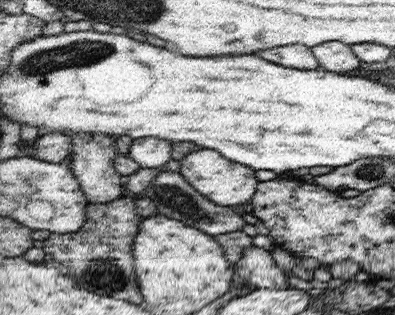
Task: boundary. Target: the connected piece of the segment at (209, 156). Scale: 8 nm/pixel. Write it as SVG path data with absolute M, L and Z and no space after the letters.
M196 150L196 152L190 152L182 160L180 174L188 180L188 184L194 186L208 200L233 208L239 208L246 204L254 196L259 183L256 180L256 176L254 176L252 168L246 168L242 164L236 164L236 162L230 162L224 156L220 156L216 150Z

